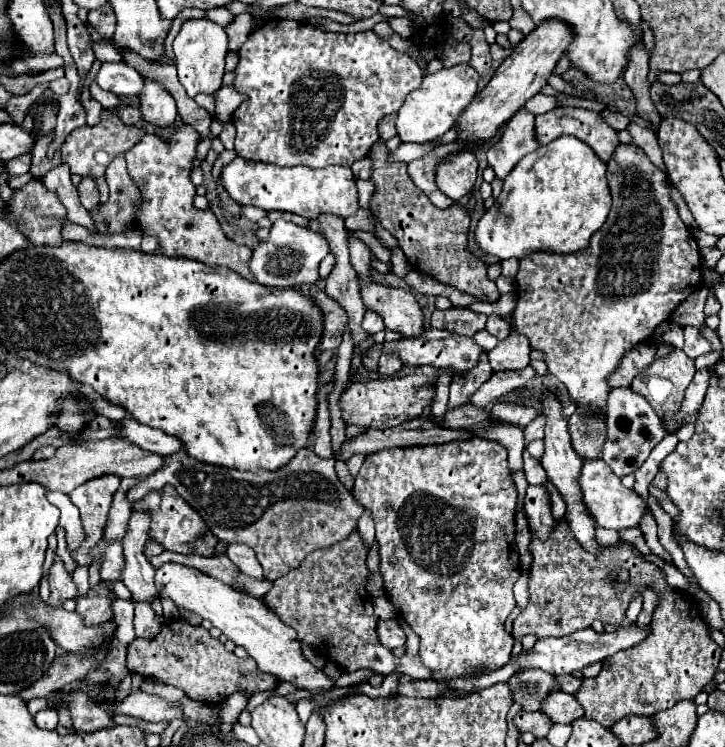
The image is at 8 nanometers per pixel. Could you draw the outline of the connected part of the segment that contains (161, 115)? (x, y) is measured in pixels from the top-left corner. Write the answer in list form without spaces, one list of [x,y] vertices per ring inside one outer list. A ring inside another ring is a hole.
[[[145,79],[145,85],[139,93],[139,111],[143,121],[159,127],[169,127],[177,117],[175,99],[153,79]]]

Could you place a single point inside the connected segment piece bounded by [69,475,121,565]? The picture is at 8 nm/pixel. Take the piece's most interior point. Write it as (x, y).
(93, 499)

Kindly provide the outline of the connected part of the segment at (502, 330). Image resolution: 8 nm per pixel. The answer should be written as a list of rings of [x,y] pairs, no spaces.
[[[489,315],[485,329],[487,329],[491,335],[495,335],[499,341],[505,339],[505,337],[511,333],[511,325],[507,325],[507,321],[503,321],[499,315]]]

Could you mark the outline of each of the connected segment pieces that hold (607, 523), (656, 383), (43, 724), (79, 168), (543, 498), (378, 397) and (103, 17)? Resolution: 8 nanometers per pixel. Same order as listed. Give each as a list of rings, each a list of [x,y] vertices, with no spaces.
[[[593,459],[593,461],[583,463],[579,485],[585,495],[585,503],[587,503],[589,511],[593,513],[595,521],[601,527],[613,529],[613,531],[623,531],[623,529],[641,525],[641,517],[647,511],[647,503],[633,489],[623,487],[619,477],[615,477],[615,473],[611,473],[611,469],[607,469],[607,463],[603,459]]]
[[[673,349],[665,359],[655,359],[651,369],[645,369],[633,381],[631,389],[635,389],[635,393],[639,393],[641,397],[645,397],[651,403],[651,407],[655,409],[659,419],[667,421],[679,413],[681,403],[685,399],[685,389],[689,387],[693,375],[695,375],[695,363],[681,349]]]
[[[51,707],[39,711],[33,719],[35,719],[35,725],[39,729],[55,729],[57,727],[57,713]]]
[[[119,117],[101,119],[101,123],[97,123],[95,127],[83,125],[83,127],[75,129],[67,137],[65,145],[61,147],[63,163],[67,163],[71,167],[71,173],[95,177],[100,193],[99,204],[107,203],[107,199],[109,199],[109,189],[107,189],[107,183],[105,183],[105,169],[107,169],[107,165],[115,159],[115,155],[127,153],[133,145],[137,145],[143,139],[143,135],[145,135],[145,129],[143,127],[125,125]]]
[[[529,485],[525,495],[525,509],[531,533],[545,541],[555,529],[555,519],[551,515],[551,505],[547,499],[547,489],[543,485]]]
[[[437,371],[437,377],[429,379],[423,373],[407,375],[407,377],[395,377],[385,381],[369,381],[369,383],[351,383],[345,387],[341,397],[341,409],[345,423],[355,423],[371,429],[383,429],[383,427],[397,427],[409,419],[415,419],[423,413],[427,405],[435,399],[435,385],[443,371]]]
[[[103,5],[103,9],[97,11],[89,11],[89,25],[93,25],[101,37],[111,39],[115,33],[115,13],[111,5]]]

